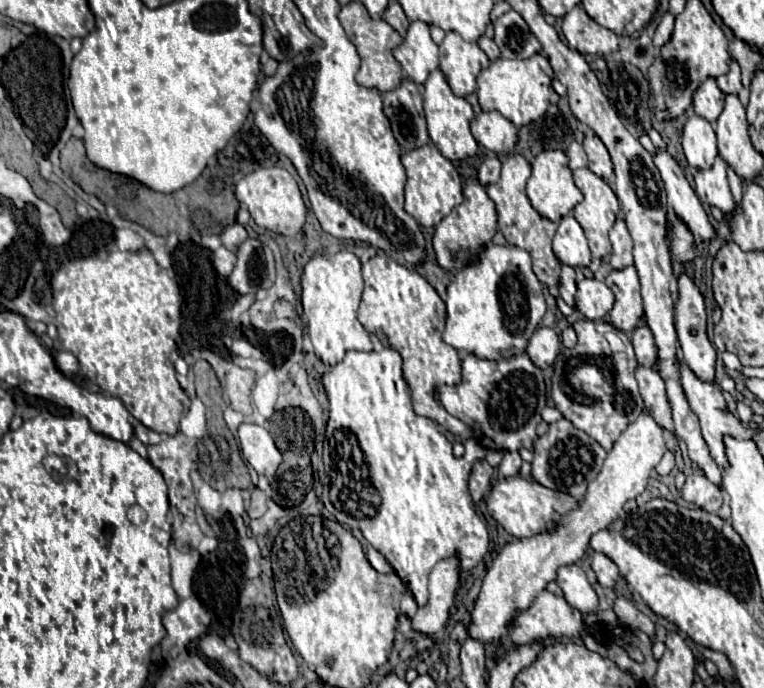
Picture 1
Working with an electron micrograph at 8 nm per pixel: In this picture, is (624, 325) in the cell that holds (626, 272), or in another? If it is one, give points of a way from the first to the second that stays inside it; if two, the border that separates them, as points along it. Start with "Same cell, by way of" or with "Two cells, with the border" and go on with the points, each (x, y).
Same cell, by way of (628, 299)

